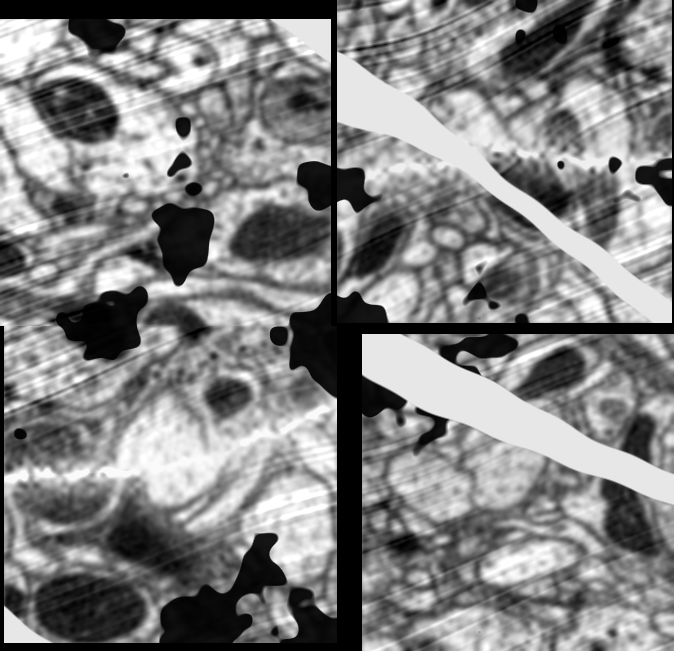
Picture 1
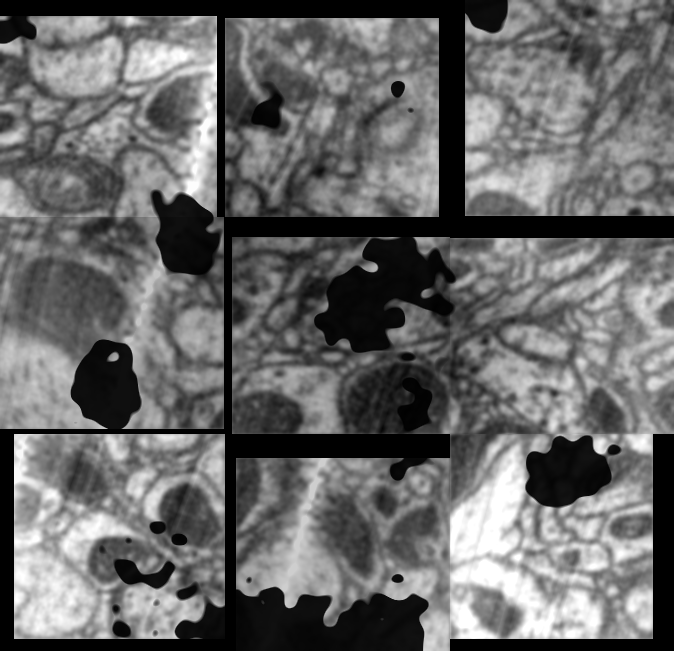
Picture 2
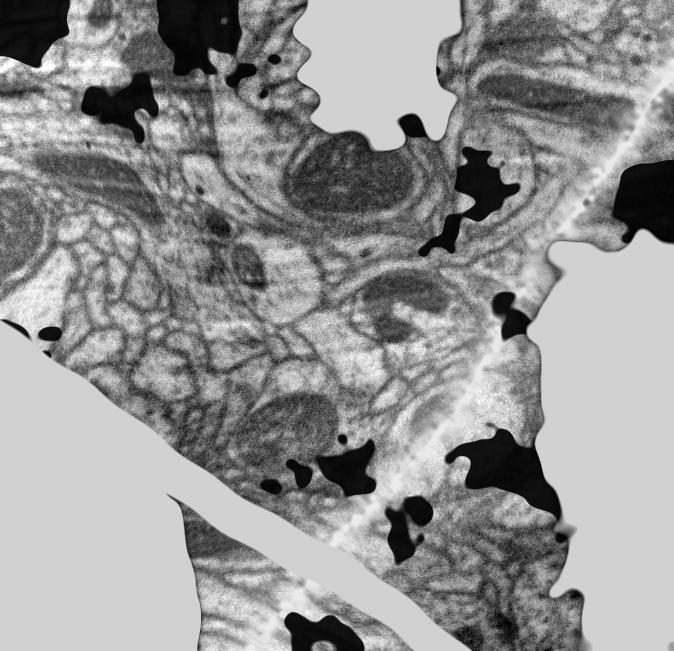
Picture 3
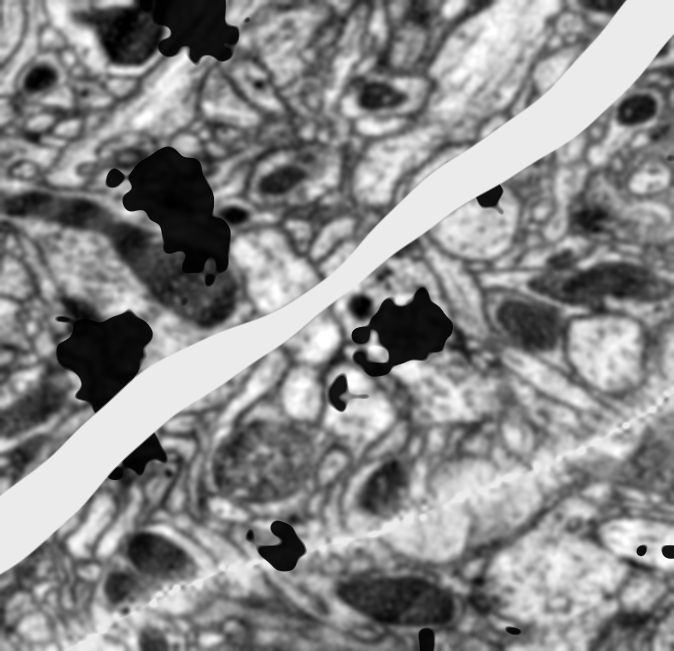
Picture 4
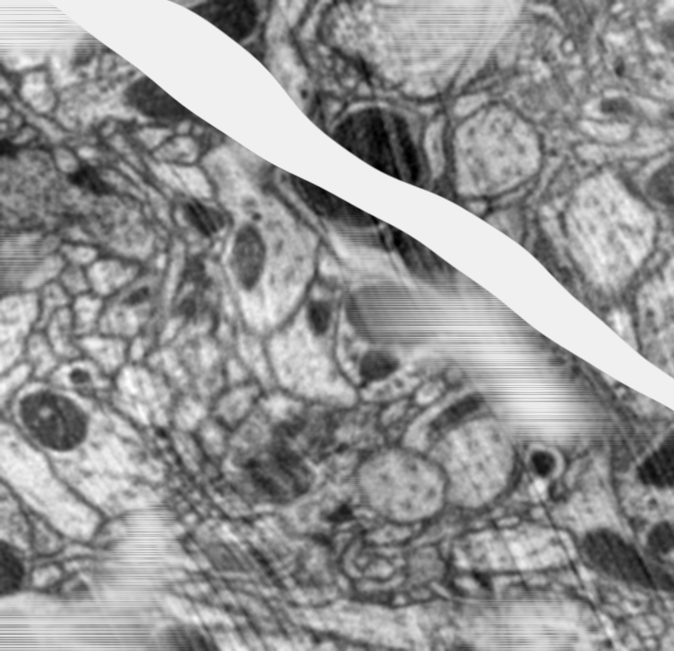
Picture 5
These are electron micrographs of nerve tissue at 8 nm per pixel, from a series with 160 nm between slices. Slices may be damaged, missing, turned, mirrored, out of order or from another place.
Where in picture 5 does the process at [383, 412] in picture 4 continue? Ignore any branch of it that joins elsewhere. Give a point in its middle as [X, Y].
[305, 355]

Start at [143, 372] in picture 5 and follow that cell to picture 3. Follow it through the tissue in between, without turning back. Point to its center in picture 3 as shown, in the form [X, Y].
[163, 374]

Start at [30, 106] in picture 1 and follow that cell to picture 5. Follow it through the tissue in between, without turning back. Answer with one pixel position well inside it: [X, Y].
[22, 466]

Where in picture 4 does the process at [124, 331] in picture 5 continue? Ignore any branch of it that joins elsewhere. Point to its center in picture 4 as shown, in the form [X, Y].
[14, 280]

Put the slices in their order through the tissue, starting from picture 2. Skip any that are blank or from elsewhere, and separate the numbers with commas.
2, 1, 5, 3, 4

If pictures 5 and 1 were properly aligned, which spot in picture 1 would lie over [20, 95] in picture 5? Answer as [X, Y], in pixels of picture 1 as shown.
[374, 49]

